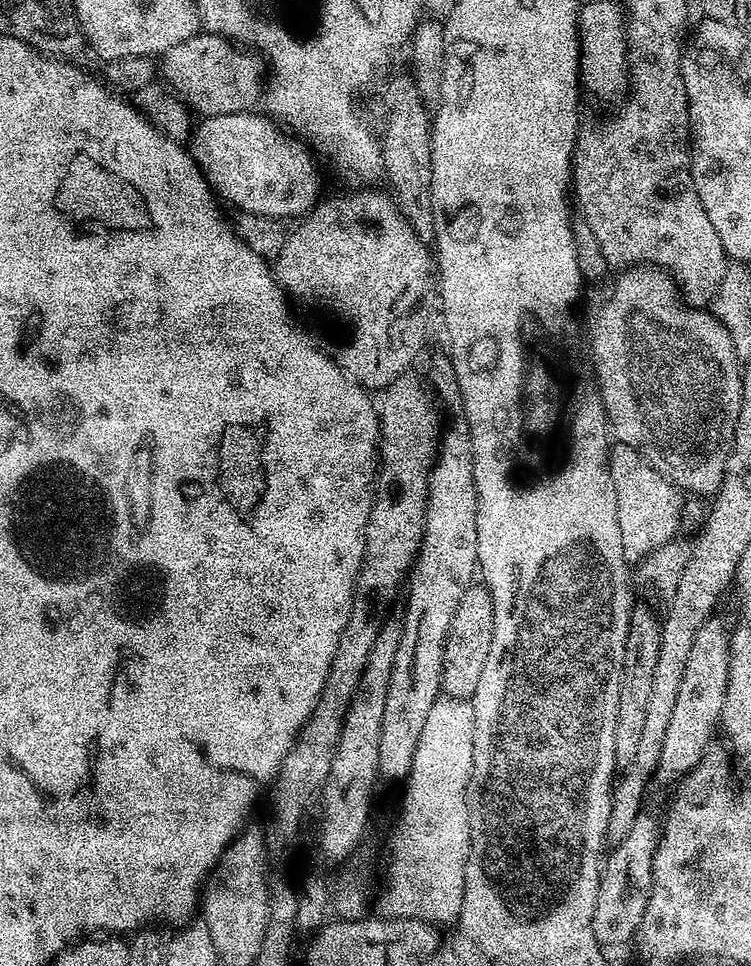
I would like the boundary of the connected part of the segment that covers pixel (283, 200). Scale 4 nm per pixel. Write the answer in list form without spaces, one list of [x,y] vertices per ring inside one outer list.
[[[249,110],[203,117],[191,133],[190,151],[209,189],[221,201],[229,200],[234,209],[254,215],[300,218],[316,207],[322,193],[320,172],[299,143],[273,117]]]

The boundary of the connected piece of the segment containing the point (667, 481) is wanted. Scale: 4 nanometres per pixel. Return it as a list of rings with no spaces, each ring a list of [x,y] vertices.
[[[617,441],[609,447],[608,472],[615,486],[618,522],[623,556],[629,564],[638,564],[654,549],[669,543],[682,516],[681,491],[669,477],[654,467],[643,453],[629,444]]]

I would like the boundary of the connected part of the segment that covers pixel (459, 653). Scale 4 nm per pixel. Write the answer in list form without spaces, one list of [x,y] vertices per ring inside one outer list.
[[[473,582],[462,594],[458,610],[452,619],[452,628],[448,632],[448,645],[444,647],[444,682],[443,691],[452,698],[471,698],[476,692],[478,678],[482,678],[482,666],[486,666],[486,656],[490,654],[490,642],[494,634],[494,602],[492,593],[483,583]]]

